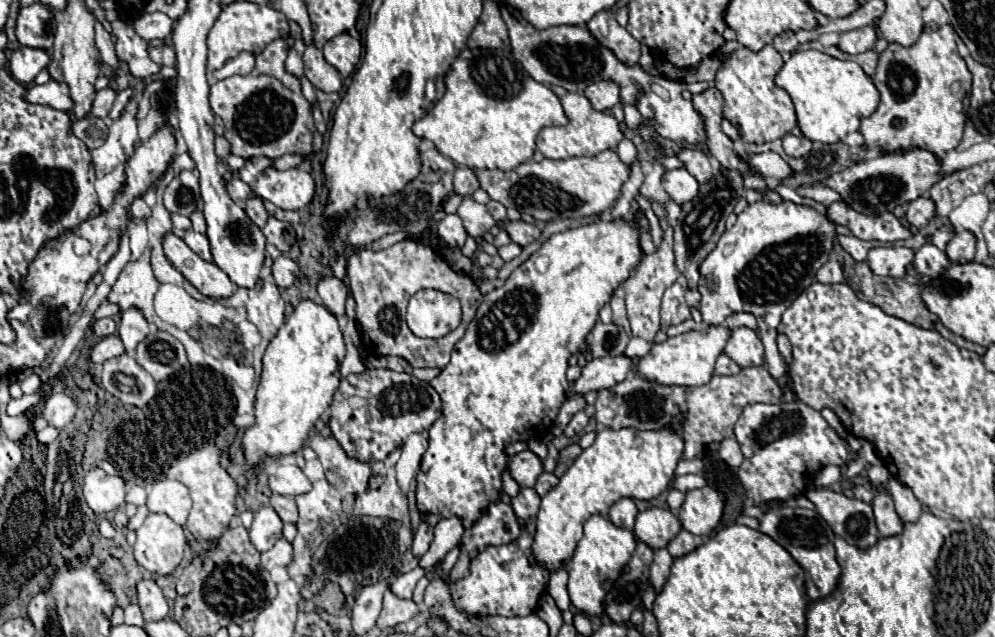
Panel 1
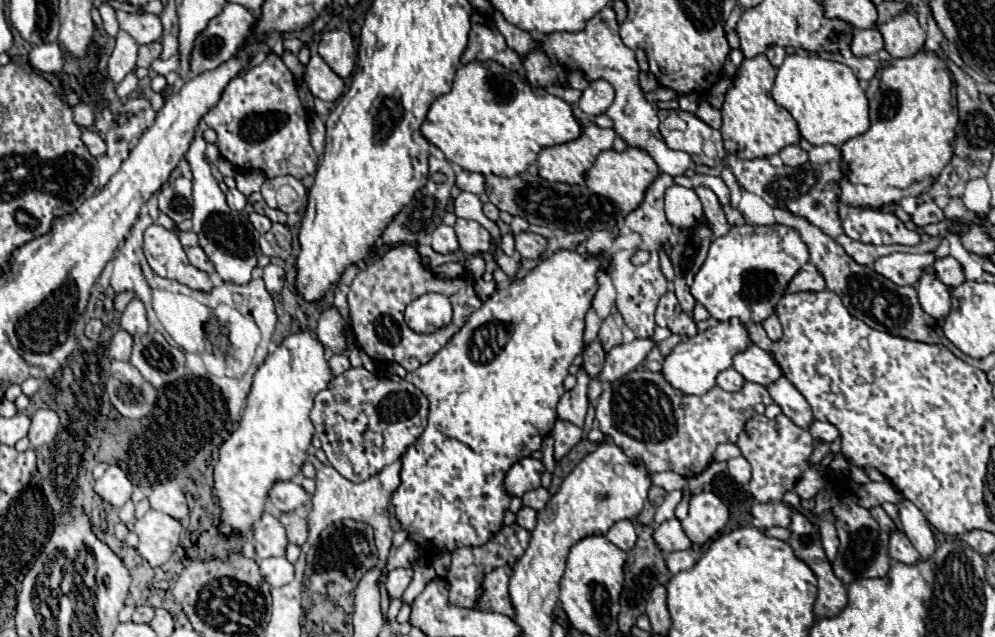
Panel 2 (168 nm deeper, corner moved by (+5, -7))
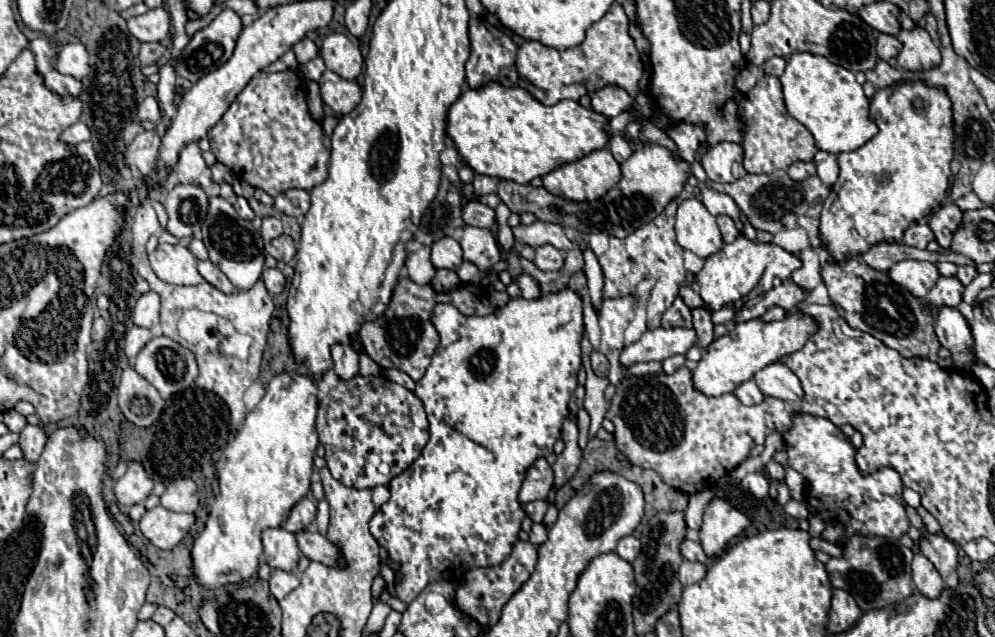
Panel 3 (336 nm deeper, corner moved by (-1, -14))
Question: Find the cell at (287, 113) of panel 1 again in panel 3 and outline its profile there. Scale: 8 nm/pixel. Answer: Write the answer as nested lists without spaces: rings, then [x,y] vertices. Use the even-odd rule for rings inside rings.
[[[263,69],[257,73],[229,105],[221,121],[209,129],[207,137],[219,163],[251,187],[267,191],[271,197],[291,187],[311,191],[327,179],[331,141],[307,109],[305,83],[297,71],[269,73]]]

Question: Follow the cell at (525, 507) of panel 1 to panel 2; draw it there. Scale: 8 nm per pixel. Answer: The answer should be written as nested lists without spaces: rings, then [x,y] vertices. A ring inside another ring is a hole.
[[[523,506],[519,512],[517,512],[517,524],[519,526],[523,526],[525,530],[533,530],[535,528],[535,520],[537,520],[537,512],[533,510],[533,508],[527,508],[527,506]]]

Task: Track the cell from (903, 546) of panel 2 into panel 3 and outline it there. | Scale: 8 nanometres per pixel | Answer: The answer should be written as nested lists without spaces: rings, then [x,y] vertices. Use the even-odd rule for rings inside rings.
[[[915,555],[913,559],[913,581],[917,585],[917,591],[929,599],[939,597],[945,589],[945,581],[935,571],[933,563],[923,555]]]

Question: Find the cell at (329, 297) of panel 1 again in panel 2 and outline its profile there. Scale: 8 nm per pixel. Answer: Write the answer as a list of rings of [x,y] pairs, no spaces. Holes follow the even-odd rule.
[[[329,306],[321,312],[317,324],[317,336],[325,348],[337,348],[337,350],[345,348],[343,328],[345,328],[345,320],[335,306]]]

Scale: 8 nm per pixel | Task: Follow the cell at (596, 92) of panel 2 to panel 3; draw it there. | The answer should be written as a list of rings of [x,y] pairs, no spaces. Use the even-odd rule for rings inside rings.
[[[607,85],[607,87],[599,89],[591,99],[593,111],[597,111],[609,119],[627,111],[631,105],[633,105],[633,97],[617,85]]]

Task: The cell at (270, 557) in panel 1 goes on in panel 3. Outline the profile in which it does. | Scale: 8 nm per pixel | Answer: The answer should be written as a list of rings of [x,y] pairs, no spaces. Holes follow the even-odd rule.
[[[273,569],[271,579],[269,579],[269,585],[271,585],[271,593],[275,595],[275,599],[281,601],[287,593],[291,593],[299,585],[299,579],[293,573]]]

